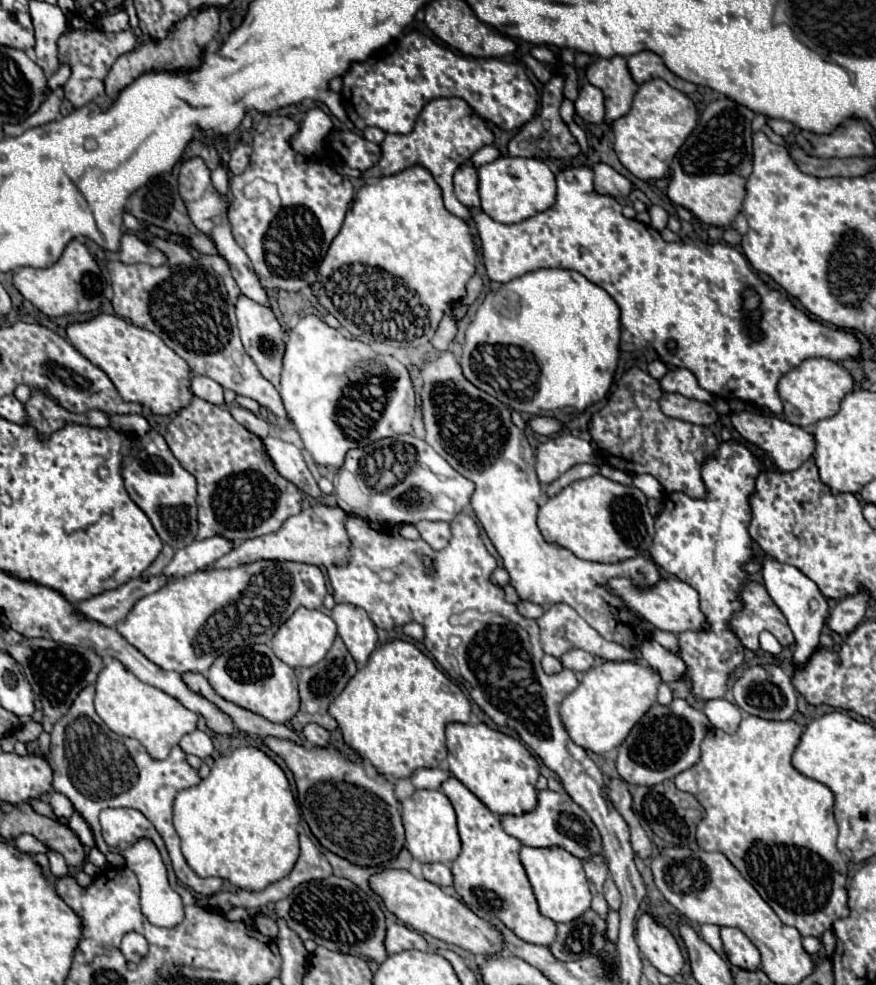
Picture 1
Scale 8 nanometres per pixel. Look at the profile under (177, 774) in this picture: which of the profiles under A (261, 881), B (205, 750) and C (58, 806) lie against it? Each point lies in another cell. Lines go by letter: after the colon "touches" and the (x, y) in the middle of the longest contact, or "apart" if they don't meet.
A: touches (179, 838)
B: touches (182, 750)
C: touches (66, 797)

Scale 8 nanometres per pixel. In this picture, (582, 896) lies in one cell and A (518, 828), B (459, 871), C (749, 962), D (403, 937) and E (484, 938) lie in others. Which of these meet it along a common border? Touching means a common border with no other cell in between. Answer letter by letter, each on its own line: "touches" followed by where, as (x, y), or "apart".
A: touches (553, 848)
B: touches (532, 889)
C: apart
D: apart
E: apart

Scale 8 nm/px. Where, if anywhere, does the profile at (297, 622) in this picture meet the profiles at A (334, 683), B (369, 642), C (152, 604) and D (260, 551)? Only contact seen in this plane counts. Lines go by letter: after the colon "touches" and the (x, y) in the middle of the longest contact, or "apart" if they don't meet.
A: touches (322, 658)
B: touches (334, 623)
C: touches (291, 615)
D: apart

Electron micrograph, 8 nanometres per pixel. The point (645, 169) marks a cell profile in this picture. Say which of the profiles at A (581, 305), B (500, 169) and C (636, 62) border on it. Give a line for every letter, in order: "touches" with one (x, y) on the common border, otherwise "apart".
A: apart
B: apart
C: touches (666, 83)

